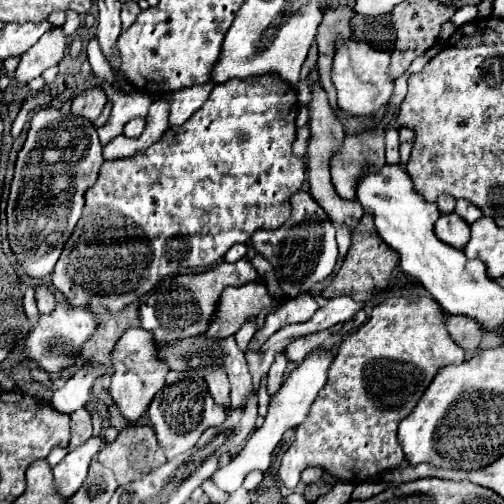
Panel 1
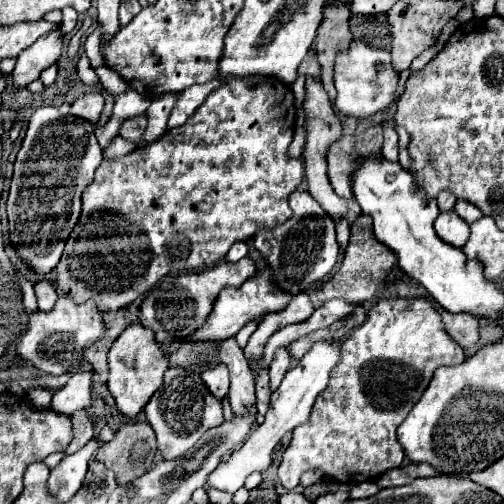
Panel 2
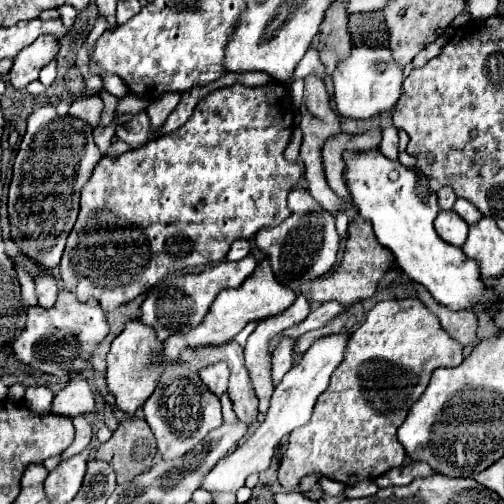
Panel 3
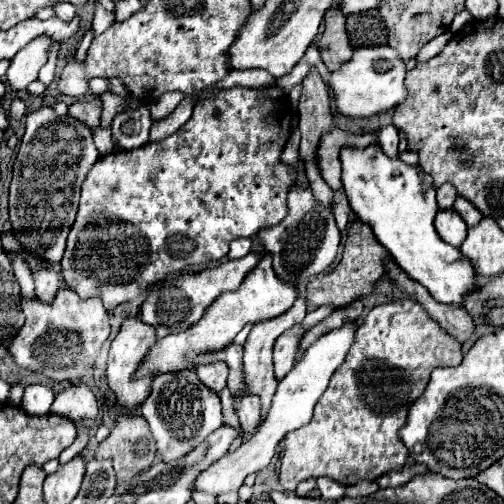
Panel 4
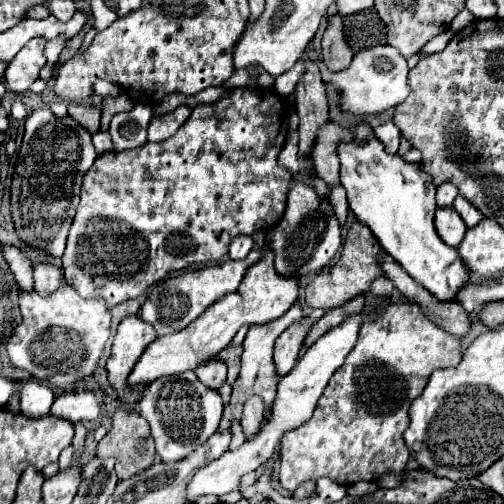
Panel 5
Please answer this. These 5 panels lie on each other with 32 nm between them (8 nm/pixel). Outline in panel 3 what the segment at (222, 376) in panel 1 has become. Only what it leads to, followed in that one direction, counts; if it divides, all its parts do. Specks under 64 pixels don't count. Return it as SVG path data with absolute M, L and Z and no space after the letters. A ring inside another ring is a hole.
M224 362L202 368L200 378L208 386L208 390L216 396L222 396L228 390L228 366Z

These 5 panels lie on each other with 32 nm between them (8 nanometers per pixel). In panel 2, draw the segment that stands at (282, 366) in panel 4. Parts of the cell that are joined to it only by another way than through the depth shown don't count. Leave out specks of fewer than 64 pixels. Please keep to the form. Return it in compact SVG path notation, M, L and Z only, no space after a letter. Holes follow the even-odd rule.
M280 348L276 354L274 354L274 360L270 364L270 390L274 392L278 386L280 386L280 380L284 378L286 370L290 368L290 354L288 354L288 348Z

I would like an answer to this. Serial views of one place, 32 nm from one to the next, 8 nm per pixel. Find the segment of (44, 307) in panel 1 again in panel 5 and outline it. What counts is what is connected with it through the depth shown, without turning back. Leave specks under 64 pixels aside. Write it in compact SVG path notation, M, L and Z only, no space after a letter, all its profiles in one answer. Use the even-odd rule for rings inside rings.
M36 264L34 266L34 282L36 282L34 284L34 290L40 296L50 296L64 282L62 268L58 268L54 264Z

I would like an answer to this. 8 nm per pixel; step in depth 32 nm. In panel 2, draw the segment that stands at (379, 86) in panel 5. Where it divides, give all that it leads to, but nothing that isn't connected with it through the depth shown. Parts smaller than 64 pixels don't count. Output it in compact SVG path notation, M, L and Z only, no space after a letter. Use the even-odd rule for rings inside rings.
M352 42L346 54L338 54L334 62L334 86L338 90L336 106L346 116L368 118L380 110L386 110L394 104L398 76L392 70L392 60L388 50L376 50L364 42Z

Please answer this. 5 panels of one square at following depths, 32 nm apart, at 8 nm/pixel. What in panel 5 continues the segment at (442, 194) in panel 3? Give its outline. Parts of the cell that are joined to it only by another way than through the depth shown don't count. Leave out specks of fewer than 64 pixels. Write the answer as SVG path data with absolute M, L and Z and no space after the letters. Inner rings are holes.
M444 182L436 188L436 202L440 208L450 208L456 196L458 196L458 188L450 182Z

